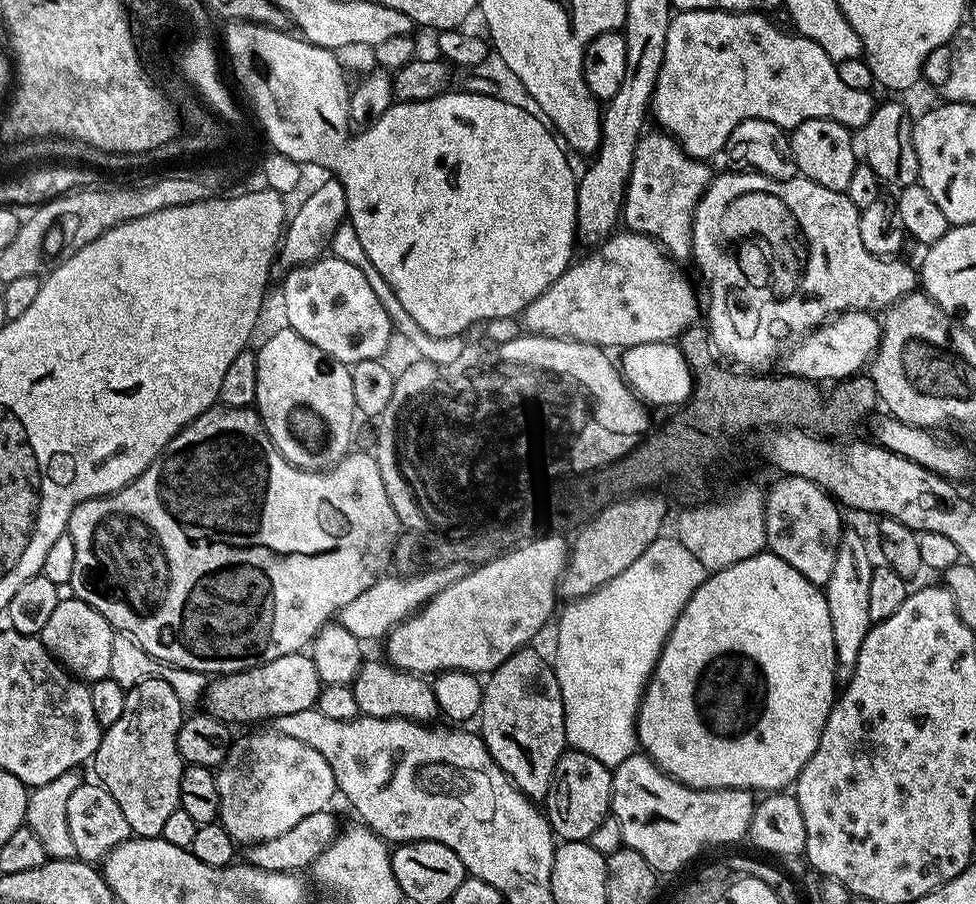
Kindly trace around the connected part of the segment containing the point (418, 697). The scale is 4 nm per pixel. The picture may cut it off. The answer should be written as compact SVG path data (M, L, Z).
M365 659L350 685L359 715L374 718L402 718L421 722L435 721L432 719L435 716L439 717L441 711L438 698L434 698L431 683L423 675L404 672L401 668L396 668L383 659L380 660Z

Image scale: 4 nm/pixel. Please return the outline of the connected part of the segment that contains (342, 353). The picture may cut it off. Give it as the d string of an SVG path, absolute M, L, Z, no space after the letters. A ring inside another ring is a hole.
M331 254L325 255L312 263L291 269L282 284L286 298L289 328L293 328L306 342L314 342L318 350L322 350L330 358L341 360L343 364L353 365L363 360L379 360L387 350L393 335L393 317L388 317L384 304L378 293L372 289L368 281L367 271L357 270L350 262L342 262L342 258Z

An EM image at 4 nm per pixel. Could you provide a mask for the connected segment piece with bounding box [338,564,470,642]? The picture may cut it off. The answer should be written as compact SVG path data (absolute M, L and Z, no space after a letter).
M452 564L442 569L430 569L428 572L416 573L413 576L385 574L374 581L358 598L346 602L338 614L338 622L362 642L368 640L383 641L392 629L407 620L414 612L419 612L428 601L433 600L446 586L458 582L470 570L466 564Z

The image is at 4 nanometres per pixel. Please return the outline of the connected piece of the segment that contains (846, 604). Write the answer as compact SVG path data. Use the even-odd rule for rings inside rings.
M845 531L838 542L838 554L834 558L834 570L823 589L830 610L830 626L834 630L834 650L836 651L836 682L846 686L854 674L858 662L858 650L872 628L870 618L870 578L874 561L868 553L868 544L856 532Z

